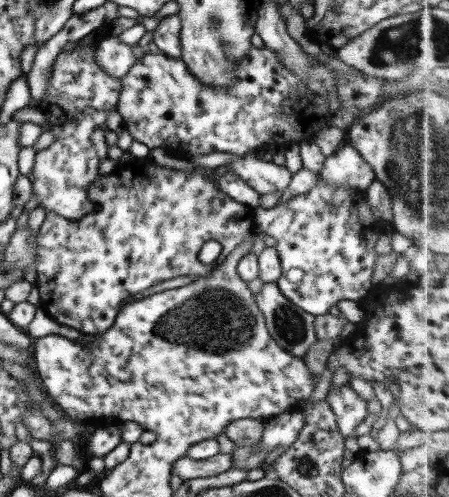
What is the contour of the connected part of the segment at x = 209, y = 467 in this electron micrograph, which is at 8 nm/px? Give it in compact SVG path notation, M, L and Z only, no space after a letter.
M221 452L207 460L193 460L183 457L171 466L171 473L183 480L217 476L233 468L231 454L223 455Z

